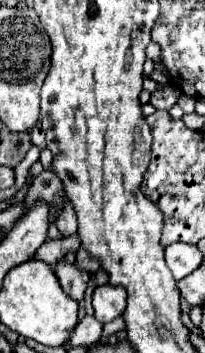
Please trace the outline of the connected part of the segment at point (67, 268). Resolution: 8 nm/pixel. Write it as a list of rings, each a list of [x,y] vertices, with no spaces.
[[[61,260],[55,264],[55,274],[61,282],[61,288],[75,300],[85,296],[85,288],[89,282],[89,274],[87,270],[77,268],[75,264],[69,264],[67,260]]]

